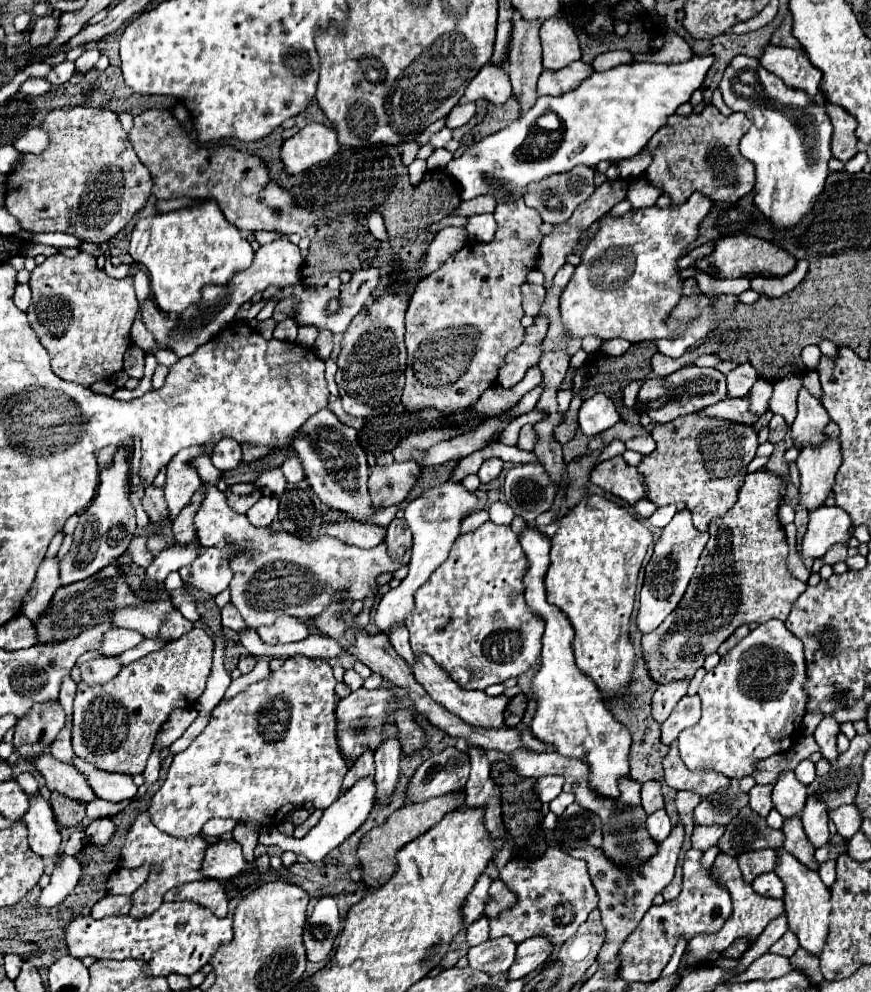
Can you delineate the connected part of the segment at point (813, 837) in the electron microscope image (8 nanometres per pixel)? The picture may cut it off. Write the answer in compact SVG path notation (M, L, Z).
M814 795L808 797L808 803L802 813L802 823L804 823L810 843L814 847L828 843L828 809Z

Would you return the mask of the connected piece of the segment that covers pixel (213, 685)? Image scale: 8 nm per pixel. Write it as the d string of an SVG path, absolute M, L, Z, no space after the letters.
M214 635L216 641L216 651L214 651L214 669L212 675L208 679L208 685L202 693L202 697L198 699L198 703L194 705L194 709L202 715L210 715L214 711L214 707L222 701L228 685L230 685L230 675L224 669L224 641L220 635Z

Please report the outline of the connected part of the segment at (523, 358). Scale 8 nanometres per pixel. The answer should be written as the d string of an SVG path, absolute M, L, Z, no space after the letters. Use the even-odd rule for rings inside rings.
M538 315L534 319L534 325L526 329L522 345L504 357L498 369L498 383L504 389L514 387L518 381L522 381L522 377L530 367L538 365L542 357L542 341L546 337L546 331L548 331L548 319L544 315Z

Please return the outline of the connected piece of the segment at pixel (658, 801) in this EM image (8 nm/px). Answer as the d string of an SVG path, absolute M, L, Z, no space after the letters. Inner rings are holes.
M648 781L642 785L642 791L640 791L640 801L642 801L642 807L646 813L654 813L658 809L664 807L664 797L662 797L662 791L660 791L660 783L654 783L654 781Z

